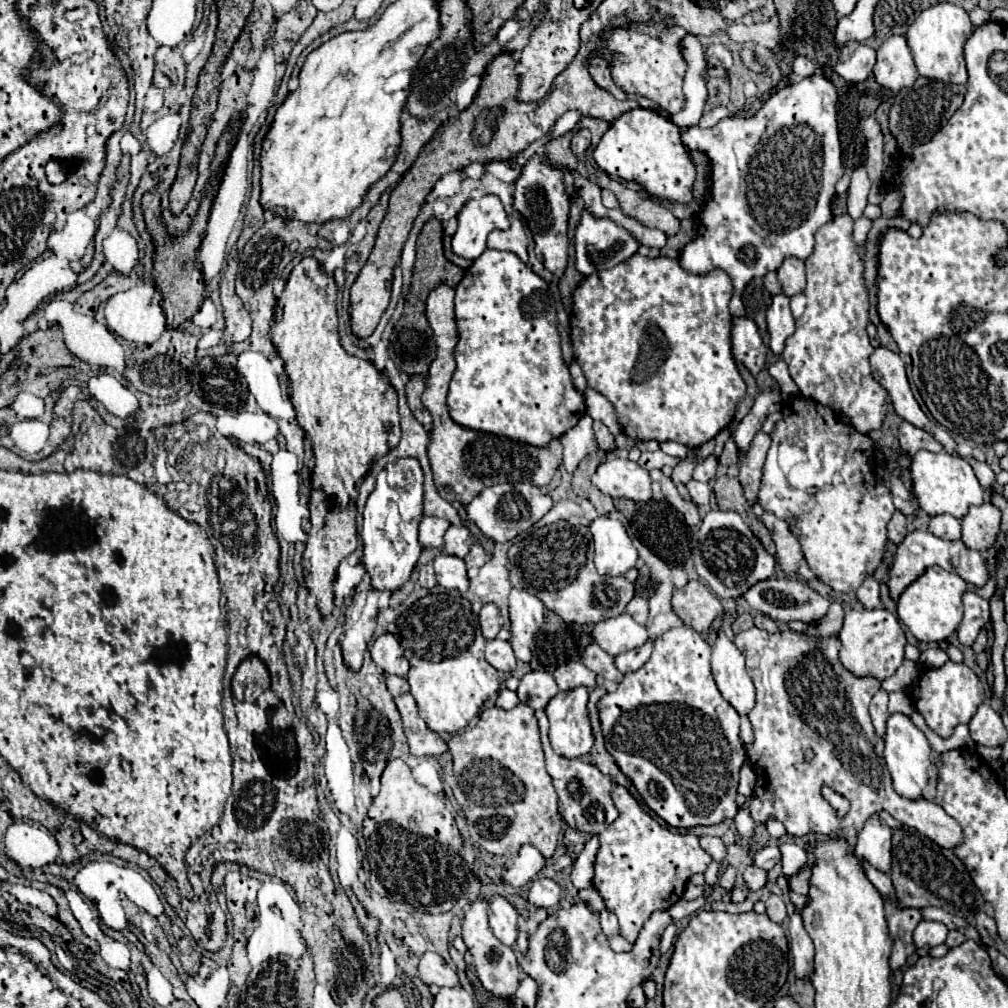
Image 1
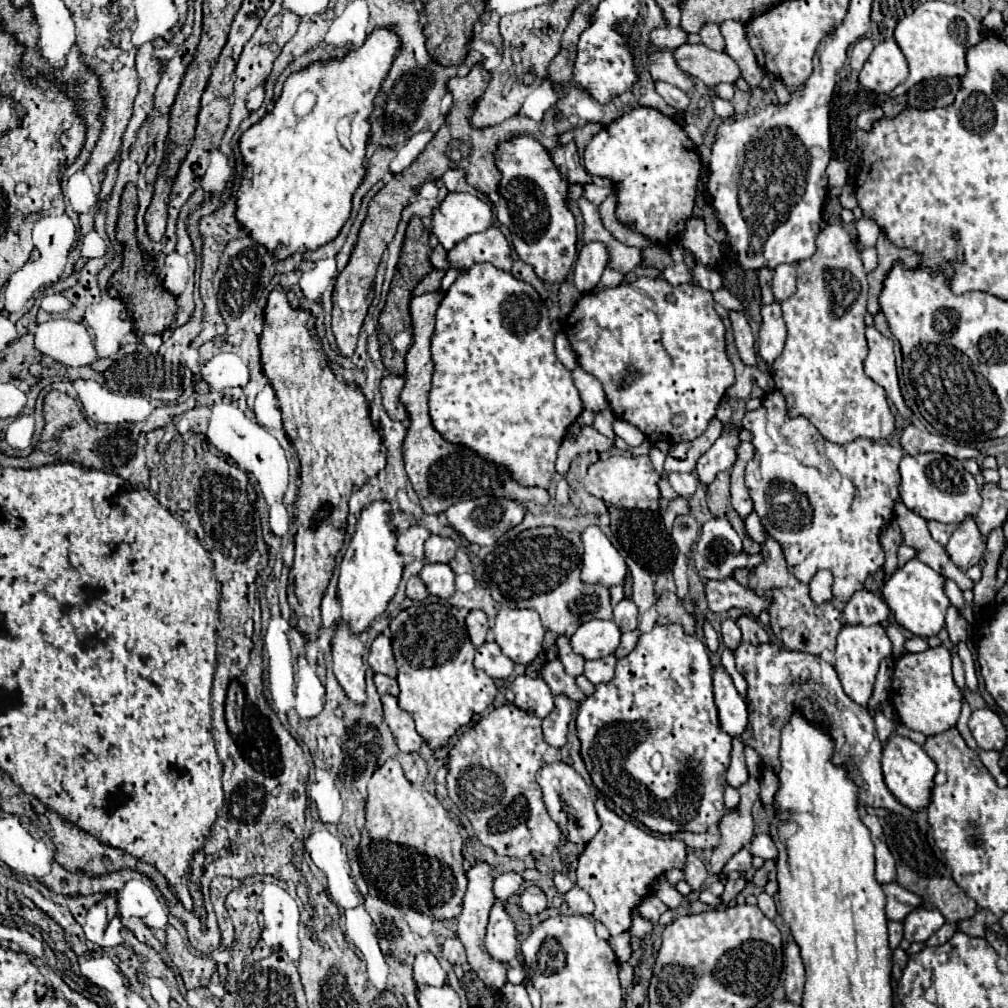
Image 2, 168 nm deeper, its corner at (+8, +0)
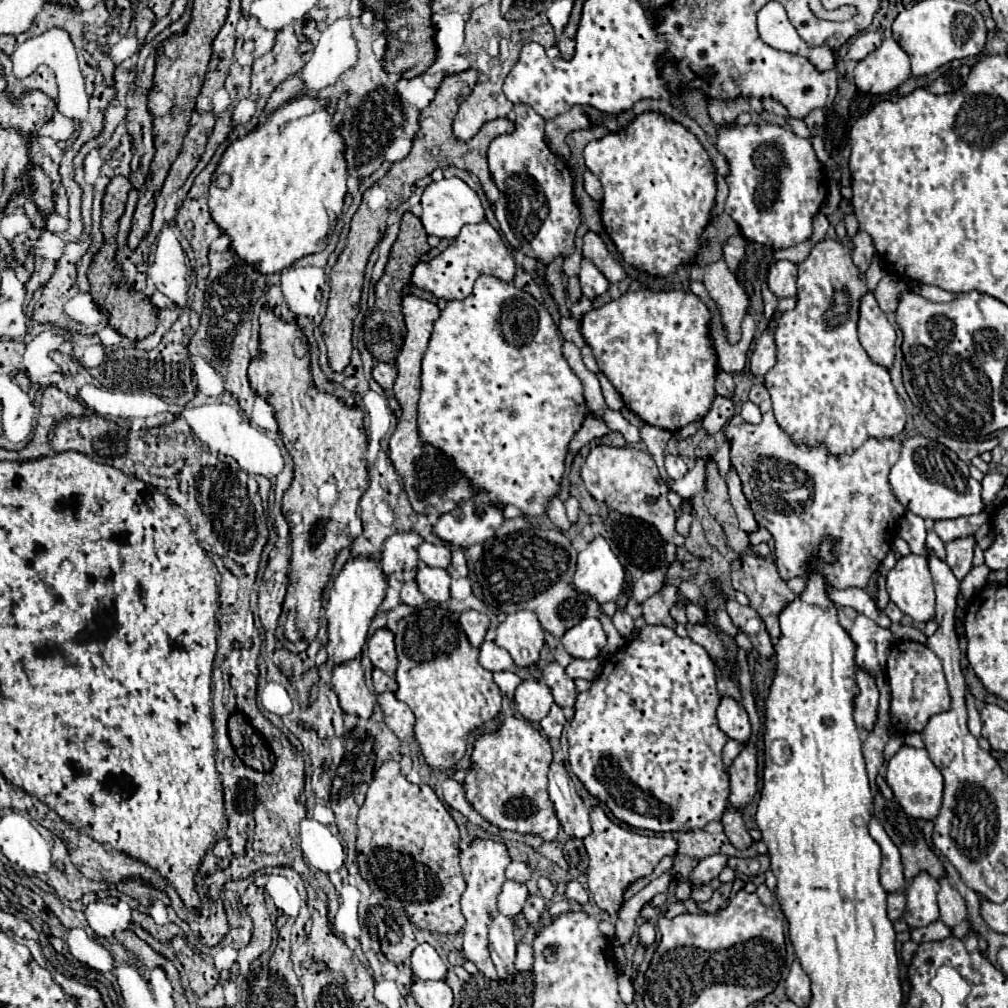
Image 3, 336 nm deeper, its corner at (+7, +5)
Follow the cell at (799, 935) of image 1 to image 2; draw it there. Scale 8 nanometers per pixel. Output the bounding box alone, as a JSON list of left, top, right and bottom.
[784,940,804,1004]

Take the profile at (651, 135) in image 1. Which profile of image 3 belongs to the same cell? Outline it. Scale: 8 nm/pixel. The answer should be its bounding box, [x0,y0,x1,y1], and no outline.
[585,113,717,277]

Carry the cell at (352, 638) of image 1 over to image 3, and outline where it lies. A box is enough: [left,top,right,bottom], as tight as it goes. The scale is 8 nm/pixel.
[333,657,375,719]

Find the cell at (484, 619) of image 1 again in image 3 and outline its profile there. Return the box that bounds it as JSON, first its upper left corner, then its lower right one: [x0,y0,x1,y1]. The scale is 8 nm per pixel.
[459,611,489,647]

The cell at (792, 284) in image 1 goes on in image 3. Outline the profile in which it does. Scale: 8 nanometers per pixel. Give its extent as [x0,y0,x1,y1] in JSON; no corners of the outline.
[767,261,797,299]

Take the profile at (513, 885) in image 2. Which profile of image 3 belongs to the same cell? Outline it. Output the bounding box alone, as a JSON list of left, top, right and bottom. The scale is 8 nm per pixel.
[499,881,529,917]

